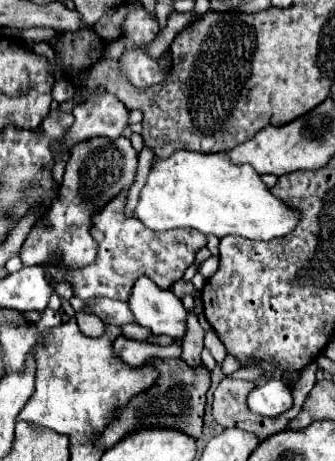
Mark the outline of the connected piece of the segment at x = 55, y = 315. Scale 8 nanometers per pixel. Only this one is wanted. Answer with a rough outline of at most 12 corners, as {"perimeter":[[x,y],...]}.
{"perimeter":[[43,310],[35,326],[41,332],[59,326],[61,314]]}

